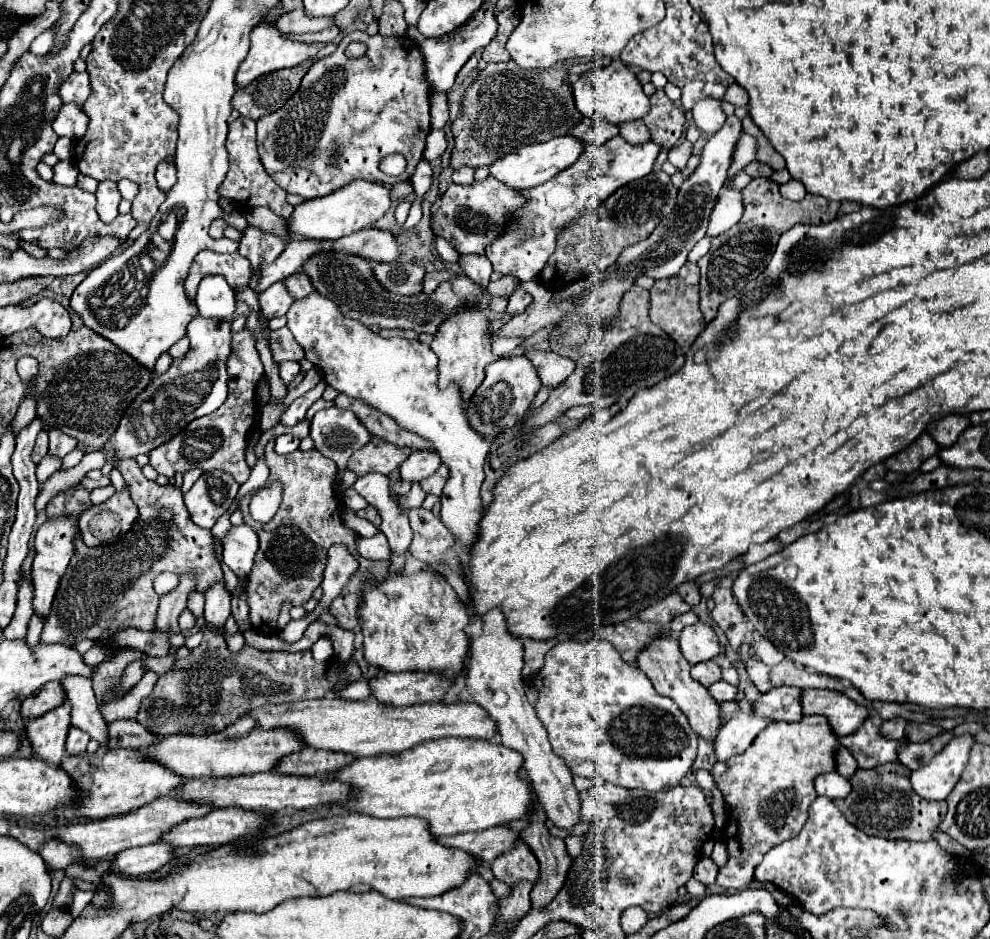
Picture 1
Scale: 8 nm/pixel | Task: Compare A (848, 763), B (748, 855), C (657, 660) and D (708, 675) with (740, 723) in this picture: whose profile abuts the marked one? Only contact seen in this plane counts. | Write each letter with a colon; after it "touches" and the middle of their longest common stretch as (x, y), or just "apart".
A: apart
B: touches (749, 744)
C: touches (716, 733)
D: apart

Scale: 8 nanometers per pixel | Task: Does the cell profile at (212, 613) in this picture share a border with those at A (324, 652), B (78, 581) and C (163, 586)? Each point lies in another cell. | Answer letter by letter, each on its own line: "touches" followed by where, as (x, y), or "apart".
A: apart
B: touches (213, 585)
C: apart

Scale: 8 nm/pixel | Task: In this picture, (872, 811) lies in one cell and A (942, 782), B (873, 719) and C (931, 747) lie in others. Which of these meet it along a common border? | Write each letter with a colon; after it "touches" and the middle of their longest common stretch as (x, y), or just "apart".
A: touches (920, 795)
B: touches (878, 765)
C: touches (904, 765)

